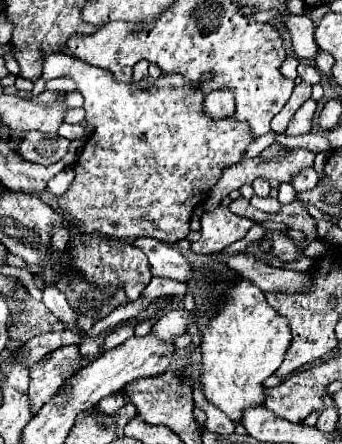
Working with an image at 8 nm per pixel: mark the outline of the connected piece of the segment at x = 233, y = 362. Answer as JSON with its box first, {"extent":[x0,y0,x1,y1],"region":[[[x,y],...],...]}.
{"extent":[201,278,291,422],"region":[[[241,278],[235,280],[229,288],[223,292],[225,302],[217,306],[217,312],[211,316],[209,324],[201,330],[201,384],[205,398],[215,404],[225,416],[229,416],[233,422],[239,422],[243,410],[247,406],[261,406],[265,398],[263,380],[269,378],[283,362],[285,352],[291,344],[291,328],[287,318],[277,314],[265,300],[265,294],[249,280]]]}

